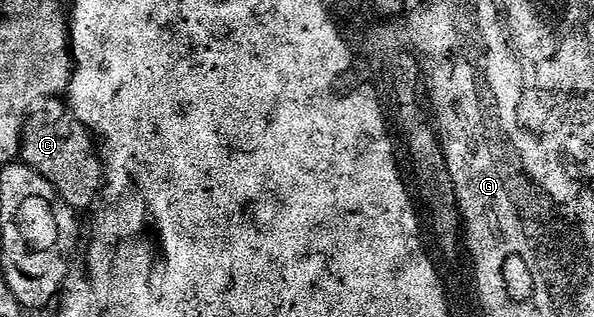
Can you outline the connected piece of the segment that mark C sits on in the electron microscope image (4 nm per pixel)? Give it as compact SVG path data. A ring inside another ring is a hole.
M47 98L42 103L43 109L32 111L23 125L23 141L19 144L22 163L49 181L71 208L94 209L105 183L103 157L97 141L62 99Z

